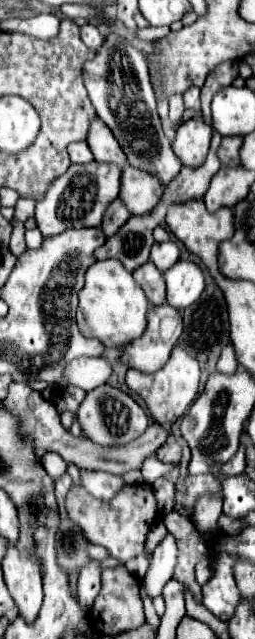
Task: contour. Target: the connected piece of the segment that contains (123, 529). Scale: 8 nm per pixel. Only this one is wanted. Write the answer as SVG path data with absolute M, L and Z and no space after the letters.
M149 483L125 485L111 501L99 501L91 497L83 487L71 487L65 499L65 507L69 519L81 529L83 537L93 545L105 547L109 555L119 563L127 563L143 551L147 533L155 525L157 517L155 495Z

